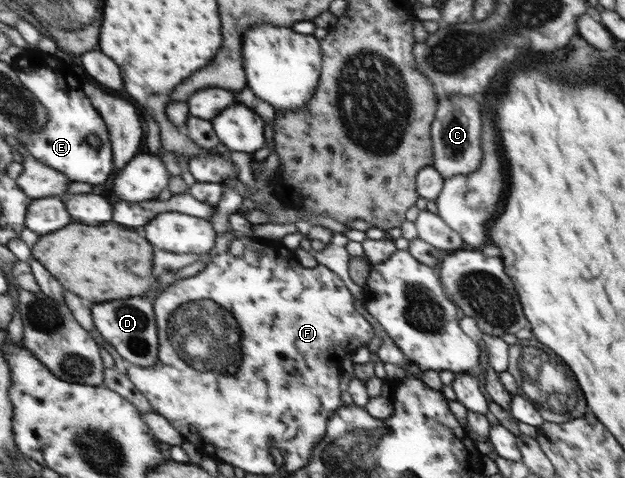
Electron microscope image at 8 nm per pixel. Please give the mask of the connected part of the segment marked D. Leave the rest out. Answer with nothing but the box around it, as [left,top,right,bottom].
[94,296,159,367]

